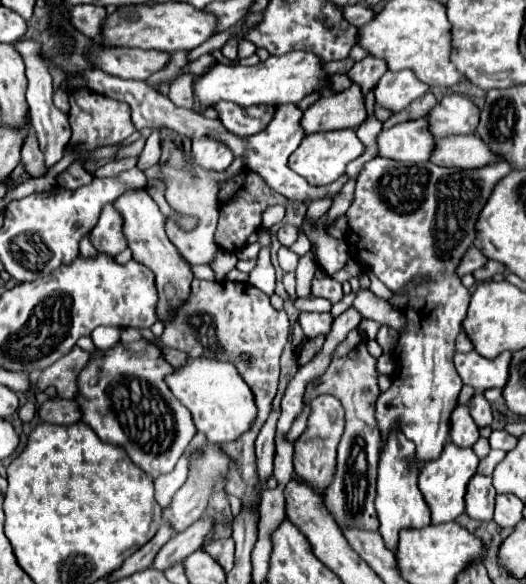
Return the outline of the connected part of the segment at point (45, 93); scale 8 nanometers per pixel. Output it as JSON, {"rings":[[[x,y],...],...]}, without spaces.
{"rings":[[[18,40],[16,50],[22,54],[24,64],[26,64],[26,78],[28,78],[28,90],[26,90],[26,100],[30,106],[30,120],[32,120],[32,128],[38,136],[40,142],[40,150],[46,158],[46,166],[52,168],[54,164],[58,164],[64,156],[66,144],[70,140],[70,124],[68,124],[68,116],[64,112],[60,112],[54,104],[52,104],[52,76],[48,72],[48,64],[44,62],[44,58],[40,56],[40,44],[34,40]]]}

